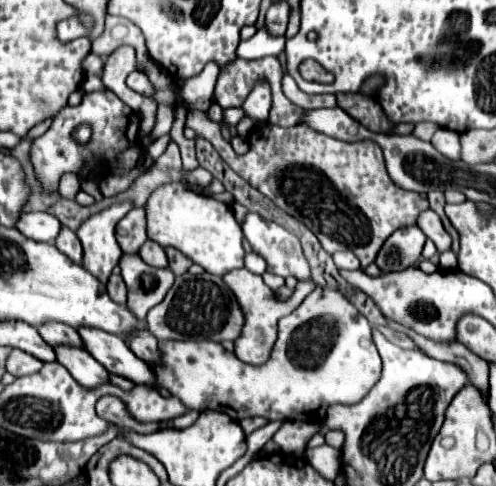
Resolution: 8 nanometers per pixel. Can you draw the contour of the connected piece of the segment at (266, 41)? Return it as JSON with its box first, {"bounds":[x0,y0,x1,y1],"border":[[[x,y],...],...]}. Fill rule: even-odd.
{"bounds":[238,27,285,59],"border":[[[260,27],[254,37],[242,41],[238,45],[238,53],[242,59],[258,59],[264,55],[280,55],[285,48],[285,36],[272,35],[266,27]]]}

